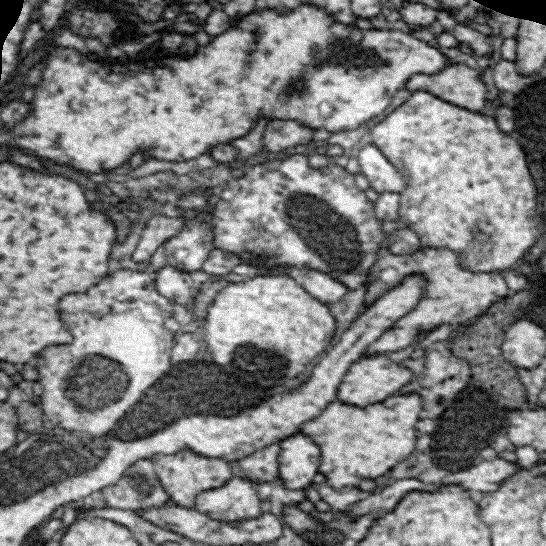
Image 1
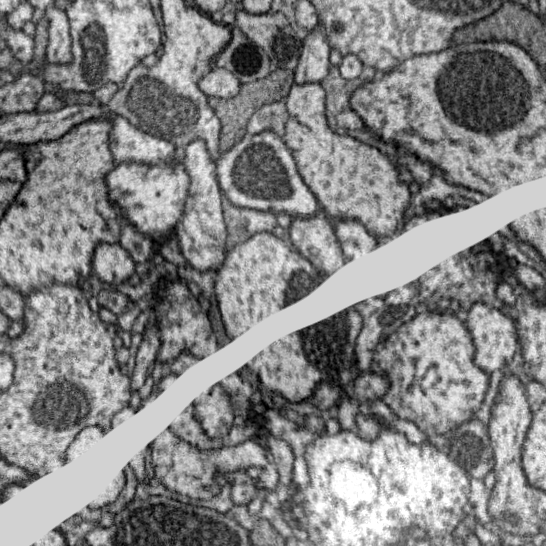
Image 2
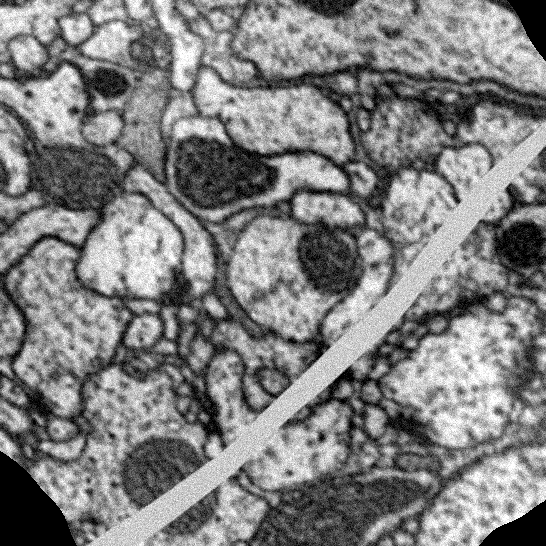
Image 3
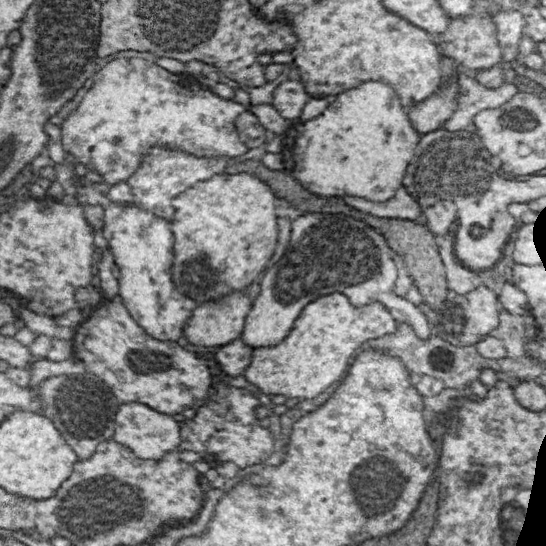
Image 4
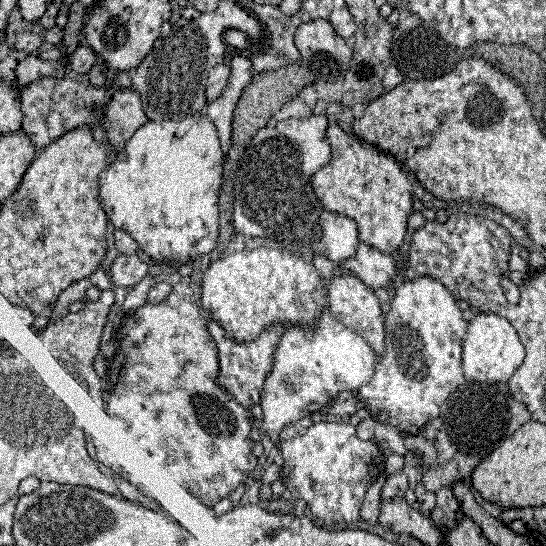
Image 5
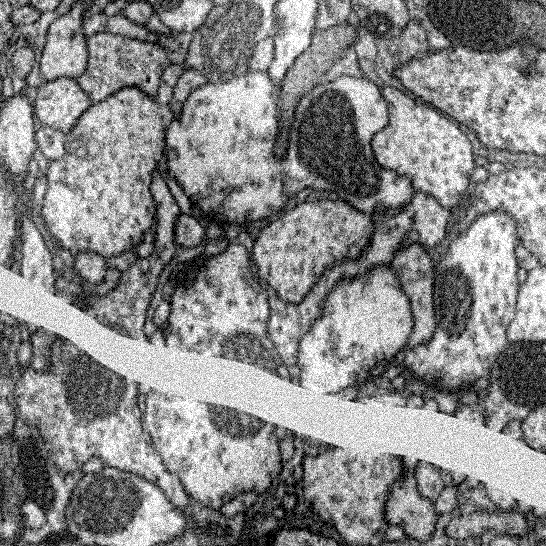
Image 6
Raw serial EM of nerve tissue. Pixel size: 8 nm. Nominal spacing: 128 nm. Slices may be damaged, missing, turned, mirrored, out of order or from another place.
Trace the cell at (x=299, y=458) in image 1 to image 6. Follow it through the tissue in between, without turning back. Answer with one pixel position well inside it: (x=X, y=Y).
(x=219, y=149)

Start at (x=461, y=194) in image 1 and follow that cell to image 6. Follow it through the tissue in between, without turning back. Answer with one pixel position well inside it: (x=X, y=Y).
(x=102, y=197)

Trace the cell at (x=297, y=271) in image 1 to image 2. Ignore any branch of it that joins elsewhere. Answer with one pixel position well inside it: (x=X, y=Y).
(x=201, y=232)

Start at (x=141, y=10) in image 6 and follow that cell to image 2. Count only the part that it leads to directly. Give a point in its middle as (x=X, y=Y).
(x=49, y=104)

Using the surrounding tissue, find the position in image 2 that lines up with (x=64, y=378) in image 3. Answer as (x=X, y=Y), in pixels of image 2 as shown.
(x=32, y=275)

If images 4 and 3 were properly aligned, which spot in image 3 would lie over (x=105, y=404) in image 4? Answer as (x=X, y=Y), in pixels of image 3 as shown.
(x=503, y=235)

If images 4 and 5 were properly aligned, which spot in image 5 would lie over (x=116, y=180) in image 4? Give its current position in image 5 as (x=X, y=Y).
(x=250, y=414)

